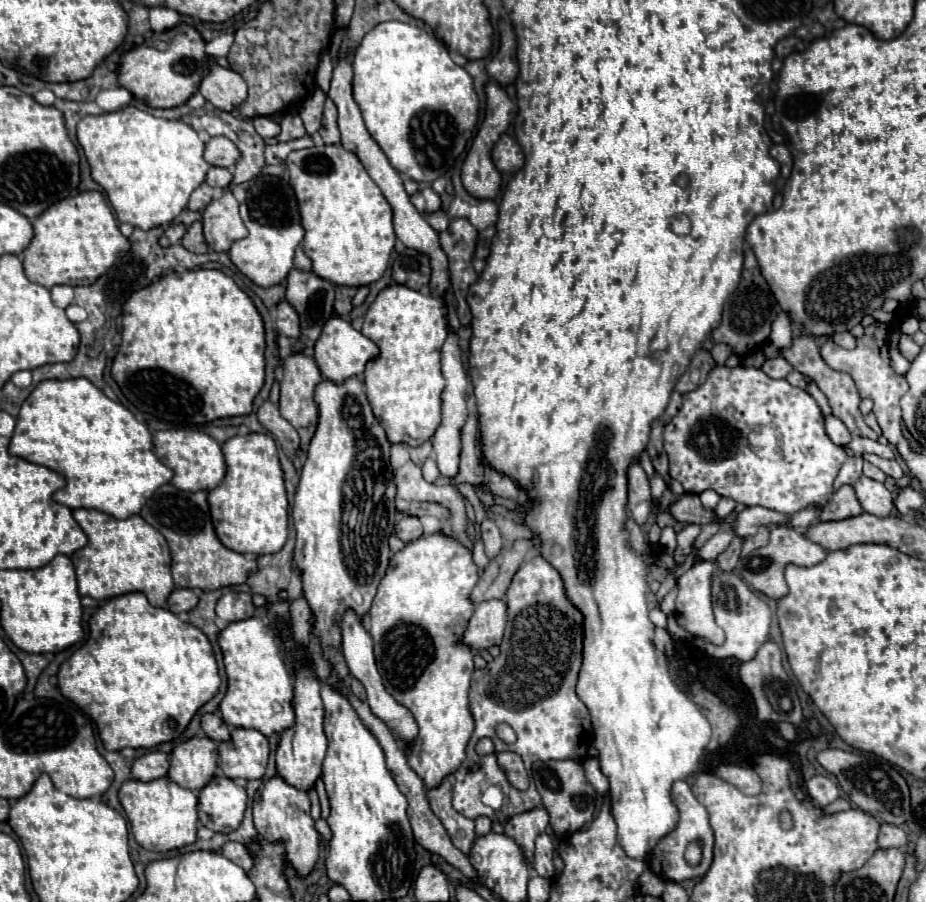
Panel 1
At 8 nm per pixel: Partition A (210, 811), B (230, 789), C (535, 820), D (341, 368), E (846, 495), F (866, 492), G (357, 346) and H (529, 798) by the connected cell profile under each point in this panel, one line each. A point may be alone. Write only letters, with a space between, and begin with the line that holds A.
A B
C
D G
E
F
H

